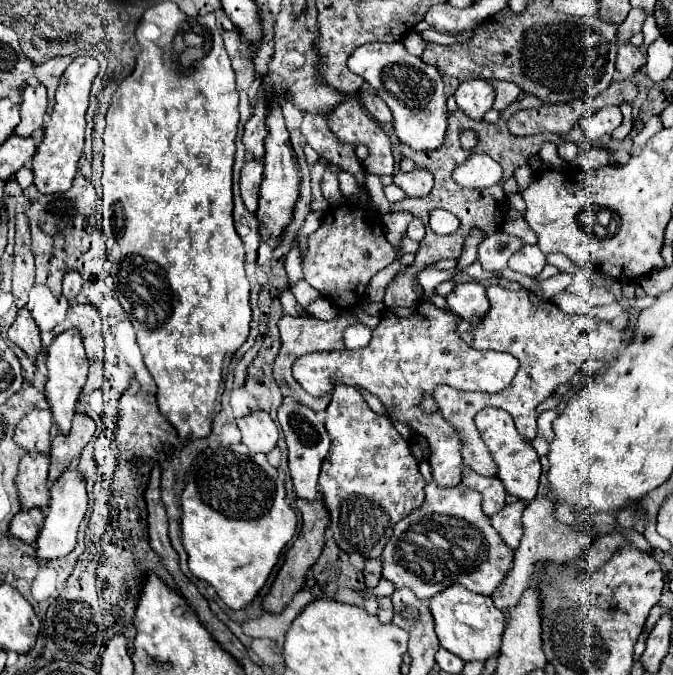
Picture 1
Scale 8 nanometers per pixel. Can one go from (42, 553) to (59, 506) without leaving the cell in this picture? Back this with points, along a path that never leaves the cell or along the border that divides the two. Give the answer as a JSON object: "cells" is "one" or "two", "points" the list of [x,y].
{"cells":"one","points":[[56,529]]}

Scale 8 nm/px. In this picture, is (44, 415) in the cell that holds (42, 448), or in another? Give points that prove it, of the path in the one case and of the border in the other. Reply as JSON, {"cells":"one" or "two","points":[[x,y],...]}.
{"cells":"one","points":[[42,432]]}

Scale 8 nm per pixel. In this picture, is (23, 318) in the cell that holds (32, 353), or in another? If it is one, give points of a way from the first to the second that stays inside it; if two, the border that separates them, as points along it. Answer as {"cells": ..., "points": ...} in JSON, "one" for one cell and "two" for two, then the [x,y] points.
{"cells":"one","points":[[27,336]]}

